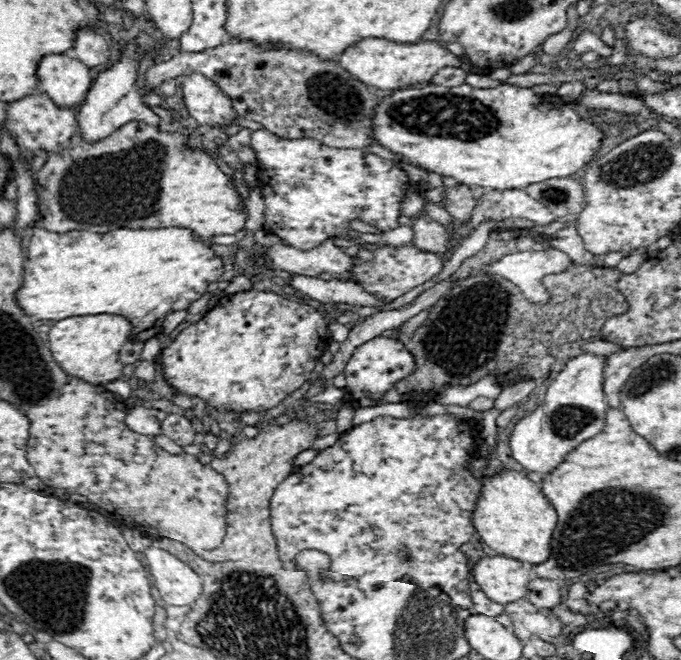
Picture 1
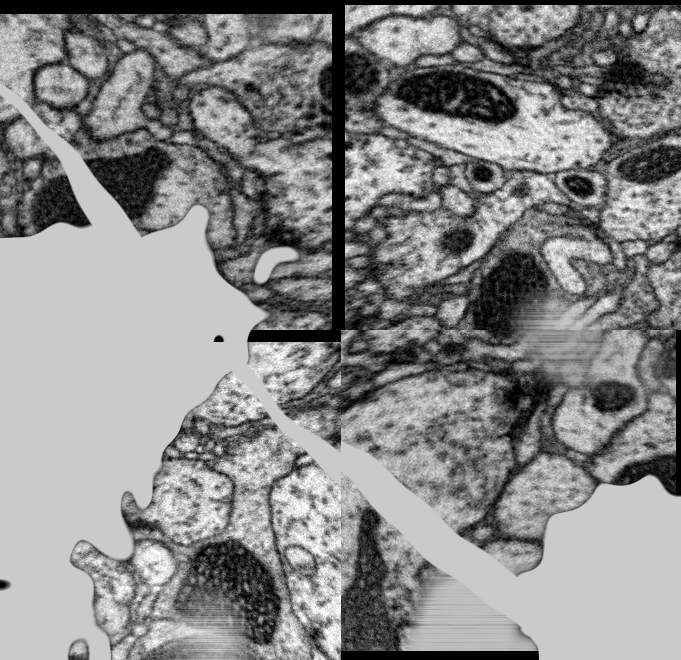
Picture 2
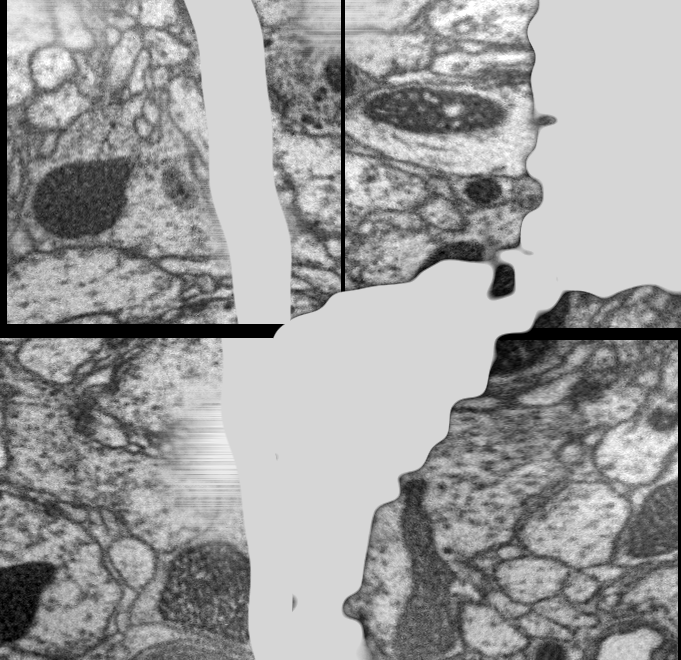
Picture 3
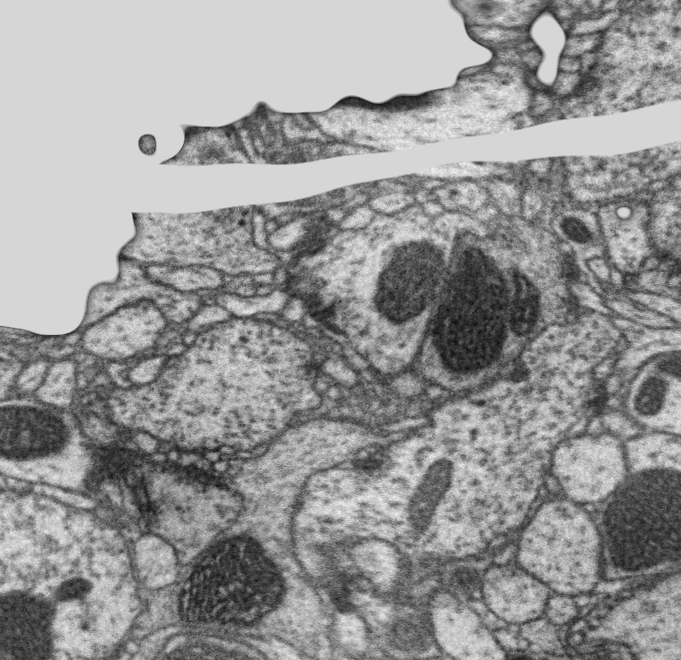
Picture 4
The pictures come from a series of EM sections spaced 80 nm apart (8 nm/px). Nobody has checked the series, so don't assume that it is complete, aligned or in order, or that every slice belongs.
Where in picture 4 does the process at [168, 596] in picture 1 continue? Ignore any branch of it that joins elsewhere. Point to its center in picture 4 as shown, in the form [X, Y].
[156, 564]

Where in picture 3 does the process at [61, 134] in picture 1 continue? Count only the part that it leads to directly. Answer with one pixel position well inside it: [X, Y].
[58, 111]

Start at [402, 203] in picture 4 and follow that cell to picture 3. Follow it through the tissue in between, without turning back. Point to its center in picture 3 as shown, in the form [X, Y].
[439, 212]

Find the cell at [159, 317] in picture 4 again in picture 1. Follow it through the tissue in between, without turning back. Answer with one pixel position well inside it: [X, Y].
[88, 346]

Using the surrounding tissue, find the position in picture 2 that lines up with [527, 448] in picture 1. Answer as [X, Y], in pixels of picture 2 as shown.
[566, 424]

